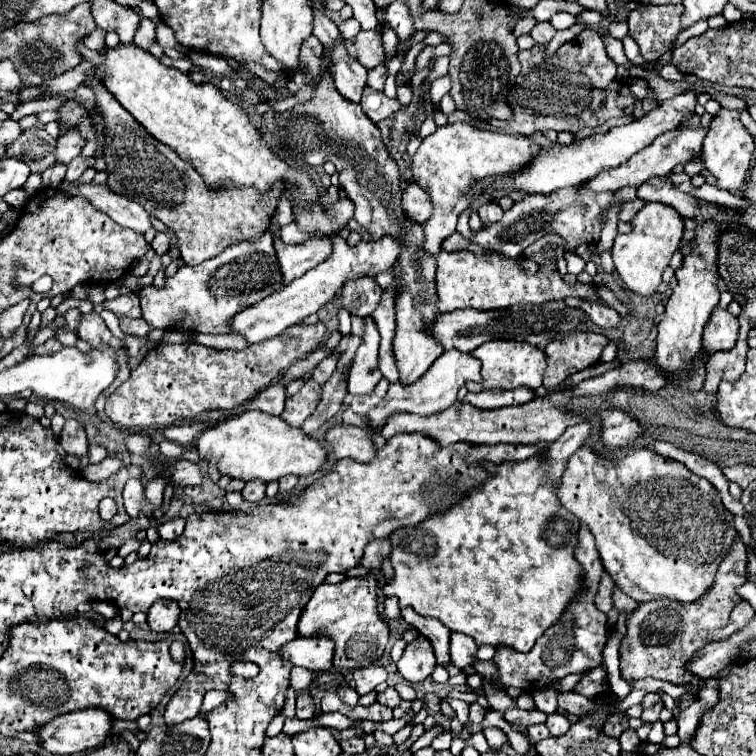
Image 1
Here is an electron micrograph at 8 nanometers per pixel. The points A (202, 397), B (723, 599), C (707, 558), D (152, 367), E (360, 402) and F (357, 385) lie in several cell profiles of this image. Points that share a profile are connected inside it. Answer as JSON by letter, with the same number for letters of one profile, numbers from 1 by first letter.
{"A":1,"B":2,"C":3,"D":1,"E":4,"F":5}

